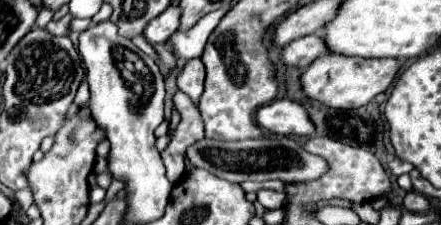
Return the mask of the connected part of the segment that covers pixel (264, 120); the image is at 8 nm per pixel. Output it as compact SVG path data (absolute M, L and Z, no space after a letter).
M289 98L273 100L261 106L257 110L257 122L263 130L281 136L309 136L315 132L307 110Z

